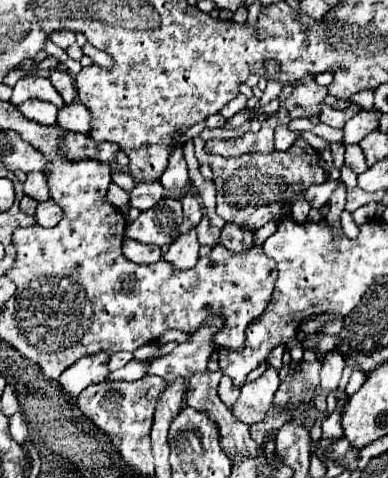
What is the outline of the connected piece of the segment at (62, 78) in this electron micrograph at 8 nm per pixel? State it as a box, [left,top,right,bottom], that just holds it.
[50,70,76,104]

